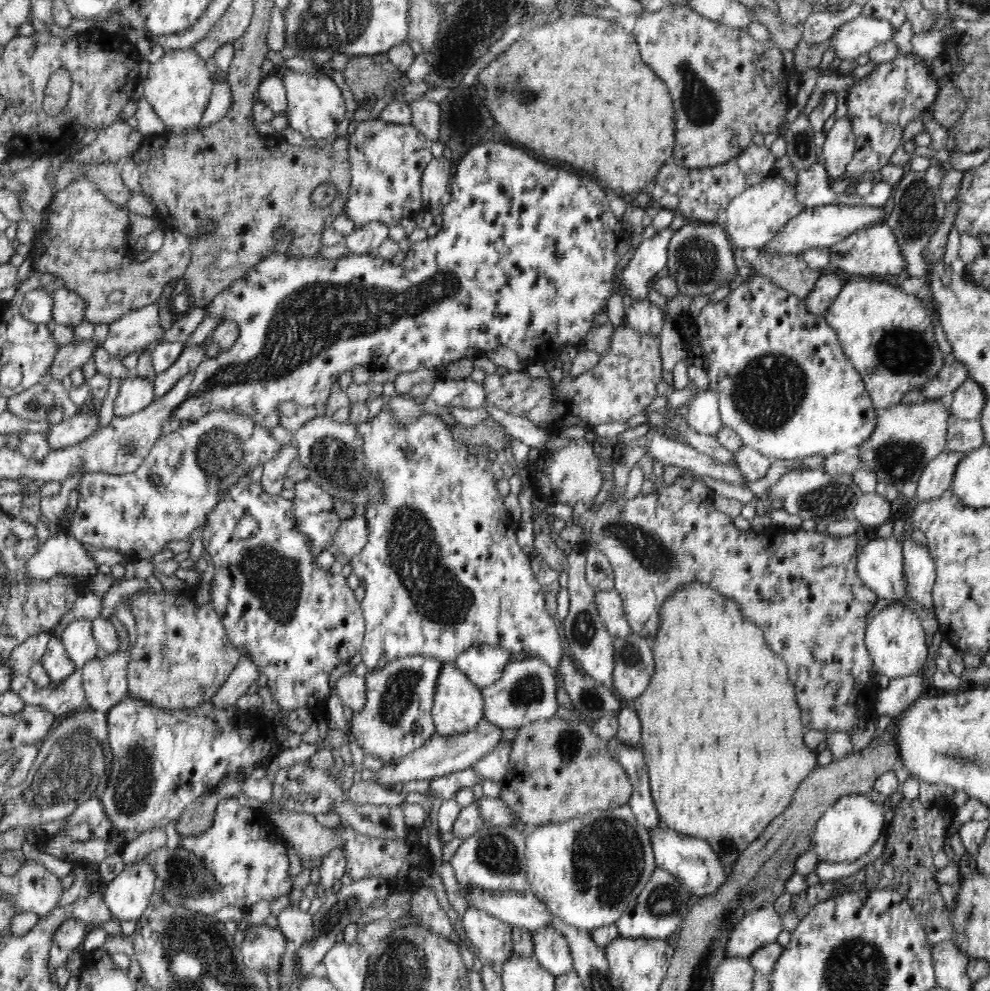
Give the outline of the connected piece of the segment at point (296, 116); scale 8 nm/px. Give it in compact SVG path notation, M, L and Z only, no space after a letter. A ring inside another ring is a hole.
M279 68L287 96L287 120L289 126L304 137L314 138L319 143L344 126L346 104L342 91L330 76L322 74L298 74L293 70Z

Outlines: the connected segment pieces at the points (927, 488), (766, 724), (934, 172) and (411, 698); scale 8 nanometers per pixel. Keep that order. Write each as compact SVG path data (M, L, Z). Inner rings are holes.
M946 450L930 460L920 476L914 501L935 499L951 489L956 468L964 456L965 452Z
M692 582L680 586L674 594L666 596L659 613L660 626L652 646L654 672L652 672L651 684L631 704L641 722L641 741L638 747L642 749L647 764L651 795L659 820L664 826L674 829L680 835L708 841L720 862L724 866L733 866L742 851L764 832L774 818L786 810L798 785L818 766L819 750L810 749L804 743L803 736L806 729L801 721L801 708L797 703L795 688L789 680L785 660L770 650L763 630L757 624L745 619L735 600L726 598L721 592L701 582Z
M939 163L935 166L930 165L926 170L920 172L908 170L908 175L898 184L893 185L893 196L884 222L892 229L896 243L902 251L904 265L906 265L905 276L914 276L914 278L926 276L927 268L923 252L929 243L931 234L934 234L939 227L946 212L947 204L940 198L940 185L947 169L947 166Z
M400 656L380 670L366 674L366 704L362 710L354 710L353 718L348 721L365 757L379 757L384 764L392 760L400 762L431 739L435 734L431 710L443 664L436 657Z

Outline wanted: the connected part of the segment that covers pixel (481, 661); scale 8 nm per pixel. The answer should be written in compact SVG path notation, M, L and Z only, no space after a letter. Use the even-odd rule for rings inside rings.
M476 643L461 652L454 664L482 690L501 680L501 672L510 662L510 654L502 647Z

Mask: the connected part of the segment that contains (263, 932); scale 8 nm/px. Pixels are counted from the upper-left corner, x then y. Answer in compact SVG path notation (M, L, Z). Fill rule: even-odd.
M268 924L254 925L250 926L246 932L244 943L241 946L241 954L243 962L248 968L257 969L260 972L276 970L278 973L279 968L282 967L280 960L282 960L282 956L286 954L290 947L290 942L278 928L272 929Z

